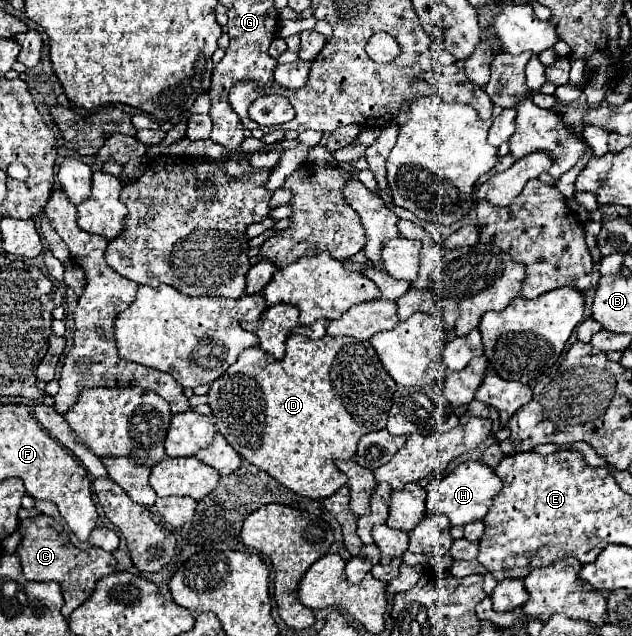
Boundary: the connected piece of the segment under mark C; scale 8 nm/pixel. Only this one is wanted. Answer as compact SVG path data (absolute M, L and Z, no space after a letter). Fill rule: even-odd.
M24 518L18 524L18 532L22 536L16 554L20 556L24 576L26 580L56 580L64 594L64 606L62 616L68 618L94 590L96 582L102 576L108 576L114 572L116 560L110 552L104 552L102 548L90 548L90 550L78 550L72 542L66 542L56 528L52 528L44 518Z

